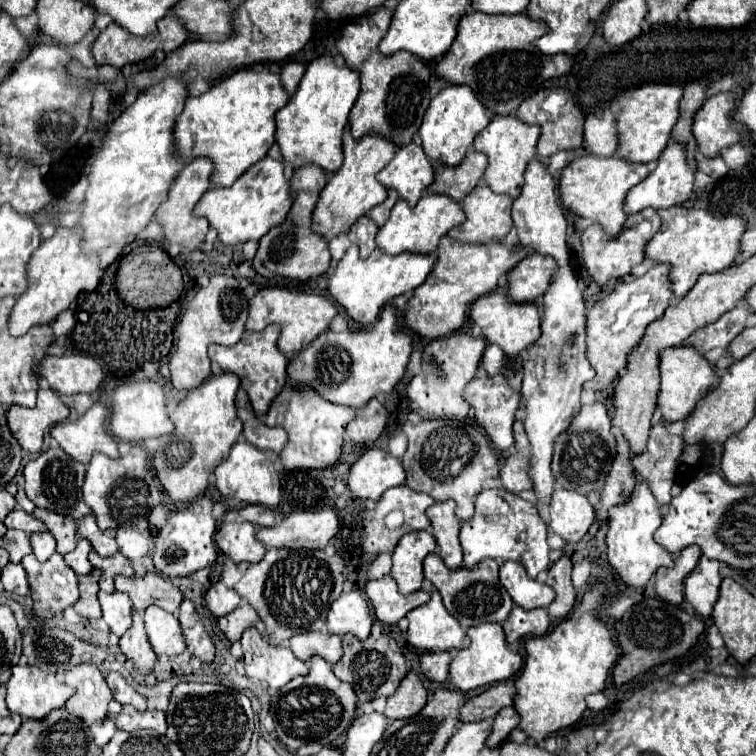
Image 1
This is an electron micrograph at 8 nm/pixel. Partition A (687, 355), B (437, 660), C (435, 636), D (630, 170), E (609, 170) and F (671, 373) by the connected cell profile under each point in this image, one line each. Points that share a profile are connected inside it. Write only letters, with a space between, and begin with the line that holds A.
A F
B
C
D E

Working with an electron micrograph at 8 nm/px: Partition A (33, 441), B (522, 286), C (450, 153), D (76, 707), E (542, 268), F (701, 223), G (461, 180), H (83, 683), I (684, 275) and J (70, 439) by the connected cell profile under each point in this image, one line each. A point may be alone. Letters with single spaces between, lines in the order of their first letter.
A
B E
C
D H
F I
G
J

